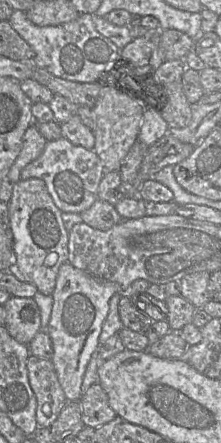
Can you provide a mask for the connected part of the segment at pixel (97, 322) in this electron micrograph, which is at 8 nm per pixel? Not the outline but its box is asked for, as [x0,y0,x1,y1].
[47,261,123,402]

